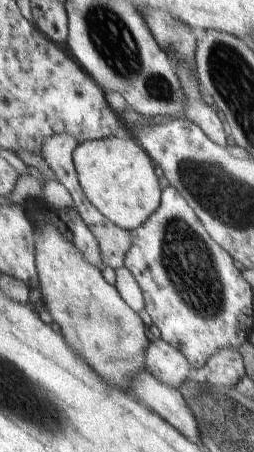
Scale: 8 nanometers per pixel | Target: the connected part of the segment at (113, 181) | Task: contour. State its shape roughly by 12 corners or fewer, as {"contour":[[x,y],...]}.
{"contour":[[127,132],[75,152],[85,195],[125,229],[162,204],[151,156]]}

